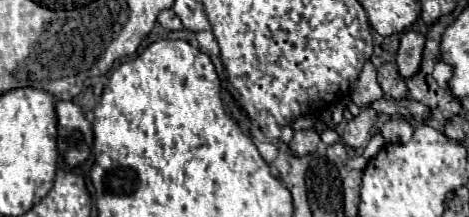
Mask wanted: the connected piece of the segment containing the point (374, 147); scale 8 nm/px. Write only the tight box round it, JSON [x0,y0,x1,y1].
[363,133,385,161]

